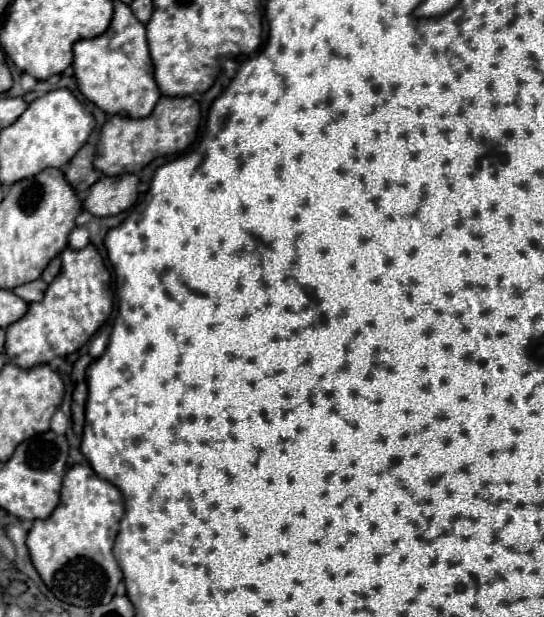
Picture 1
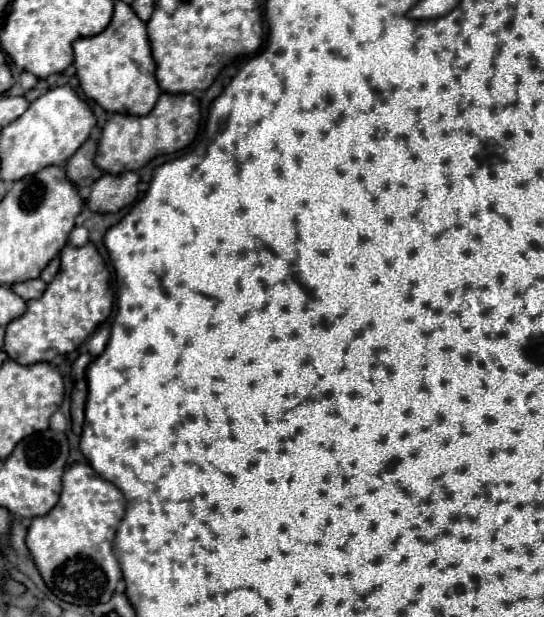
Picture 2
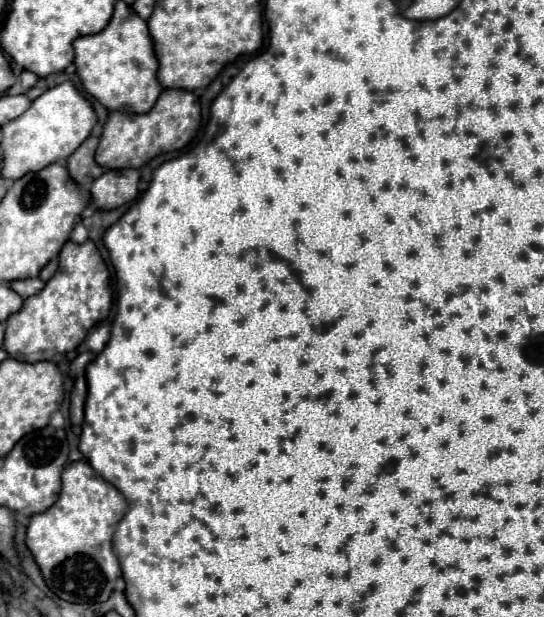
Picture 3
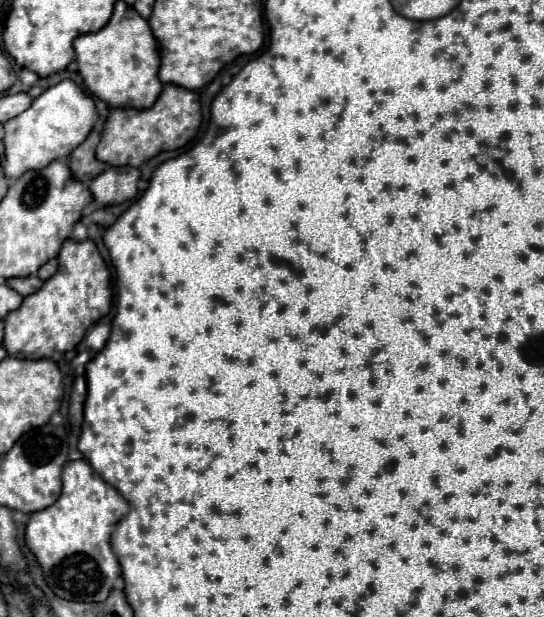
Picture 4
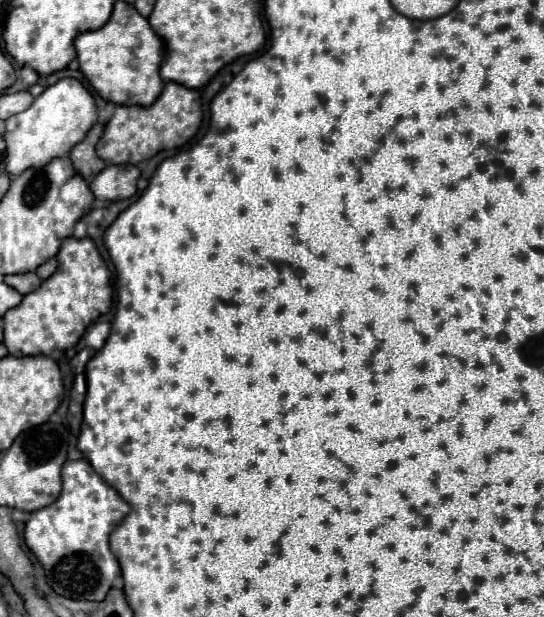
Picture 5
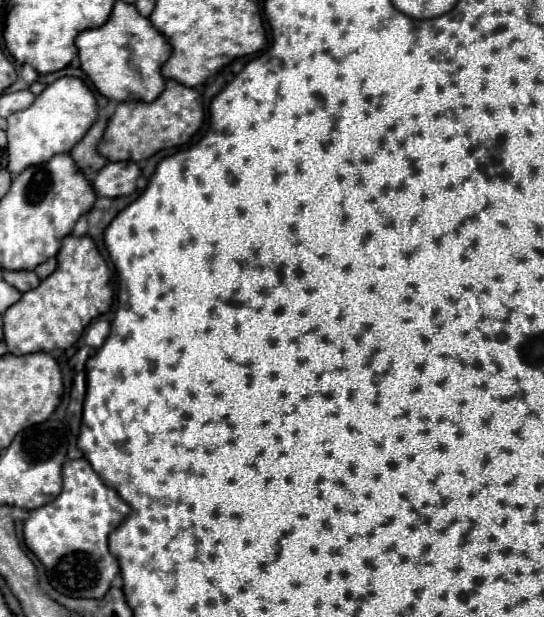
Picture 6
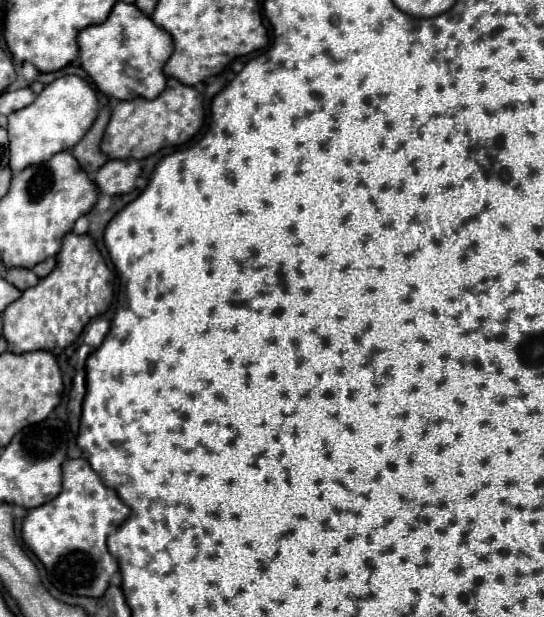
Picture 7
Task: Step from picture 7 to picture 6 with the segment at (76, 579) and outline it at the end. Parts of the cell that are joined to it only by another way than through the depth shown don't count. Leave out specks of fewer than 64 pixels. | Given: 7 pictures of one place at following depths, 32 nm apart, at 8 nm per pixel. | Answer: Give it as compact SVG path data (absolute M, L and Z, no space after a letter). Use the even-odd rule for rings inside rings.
M66 460L62 466L64 488L60 496L30 512L24 522L24 542L44 564L54 590L72 598L100 600L120 572L118 560L108 550L108 534L130 514L118 492L106 486L88 460Z

